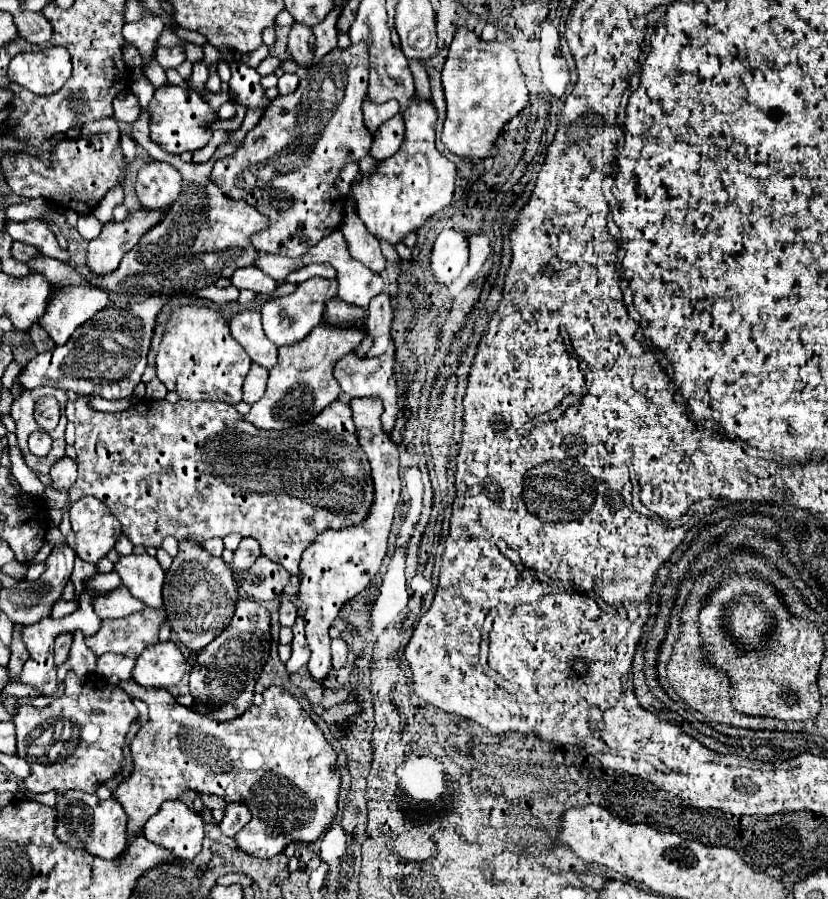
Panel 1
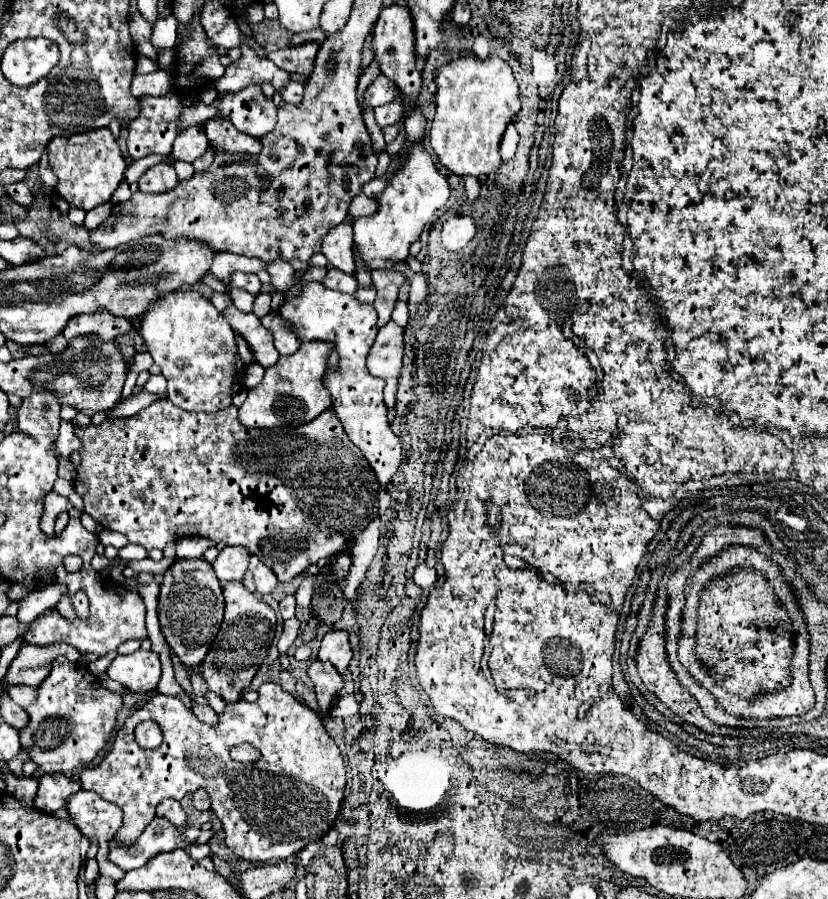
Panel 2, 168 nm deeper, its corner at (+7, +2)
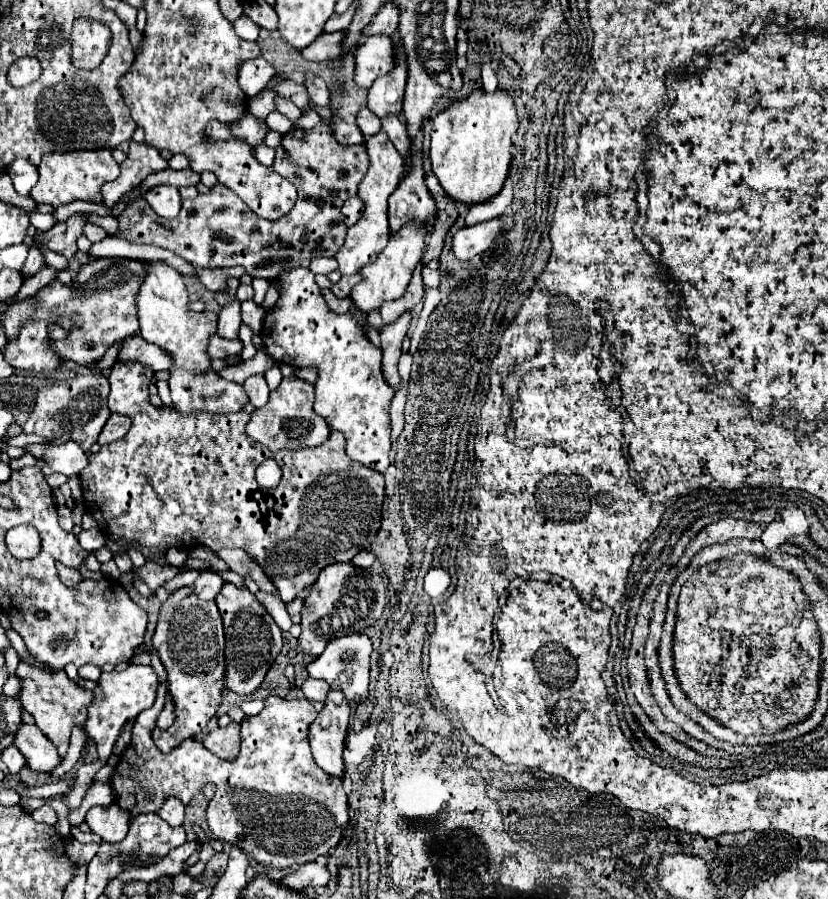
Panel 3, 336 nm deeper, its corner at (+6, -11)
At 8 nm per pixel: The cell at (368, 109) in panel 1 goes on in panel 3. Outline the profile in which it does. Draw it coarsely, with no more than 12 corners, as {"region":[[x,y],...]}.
{"region":[[393,33],[397,67],[379,77],[367,97],[377,117],[401,115],[407,63]]}

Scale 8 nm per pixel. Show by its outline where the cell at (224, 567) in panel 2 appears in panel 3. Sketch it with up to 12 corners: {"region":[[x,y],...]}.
{"region":[[203,571],[193,589],[199,599],[215,599],[225,579]]}

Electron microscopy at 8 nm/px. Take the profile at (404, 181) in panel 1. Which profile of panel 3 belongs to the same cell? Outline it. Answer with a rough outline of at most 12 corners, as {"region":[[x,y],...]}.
{"region":[[407,221],[351,291],[361,311],[405,293],[421,261],[425,223]]}

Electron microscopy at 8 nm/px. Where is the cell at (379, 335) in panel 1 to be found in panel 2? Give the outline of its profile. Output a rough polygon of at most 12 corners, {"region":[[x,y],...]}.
{"region":[[374,270],[374,308],[384,326],[406,280],[402,272]]}

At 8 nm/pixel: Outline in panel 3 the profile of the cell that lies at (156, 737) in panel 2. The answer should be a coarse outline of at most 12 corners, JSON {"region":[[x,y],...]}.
{"region":[[181,587],[161,605],[153,647],[175,723],[159,751],[203,731],[223,693],[217,603]]}

